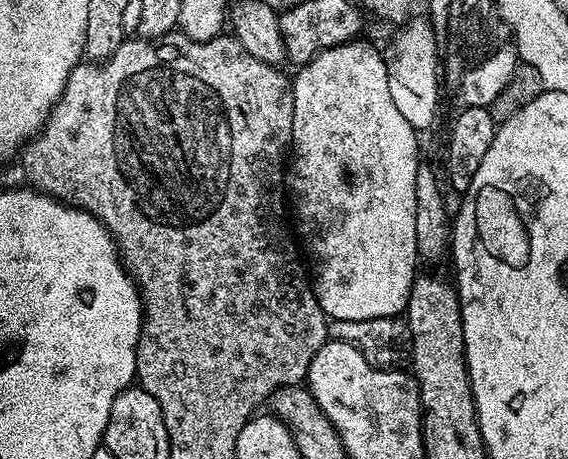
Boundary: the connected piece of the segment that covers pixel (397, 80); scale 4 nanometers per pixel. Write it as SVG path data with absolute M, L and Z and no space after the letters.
M410 18L404 22L389 45L389 51L385 53L385 66L388 69L388 82L390 84L391 99L394 100L395 107L407 123L418 131L424 131L435 121L439 109L439 83L441 84L441 50L439 51L439 38L435 36L433 25L428 18Z

